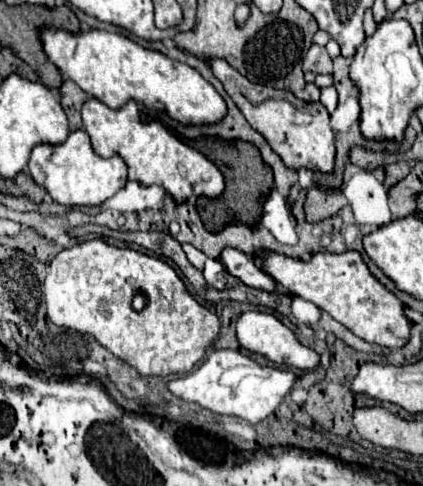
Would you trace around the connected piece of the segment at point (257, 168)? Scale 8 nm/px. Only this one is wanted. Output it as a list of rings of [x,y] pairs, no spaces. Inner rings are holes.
[[[210,137],[210,139],[194,139],[190,141],[192,147],[202,151],[224,175],[226,189],[222,197],[218,199],[208,199],[200,197],[198,199],[198,213],[202,223],[206,225],[208,231],[220,231],[226,223],[252,223],[260,217],[264,197],[268,197],[274,179],[272,179],[272,169],[262,161],[260,151],[256,145],[248,141],[224,141],[220,137]]]

